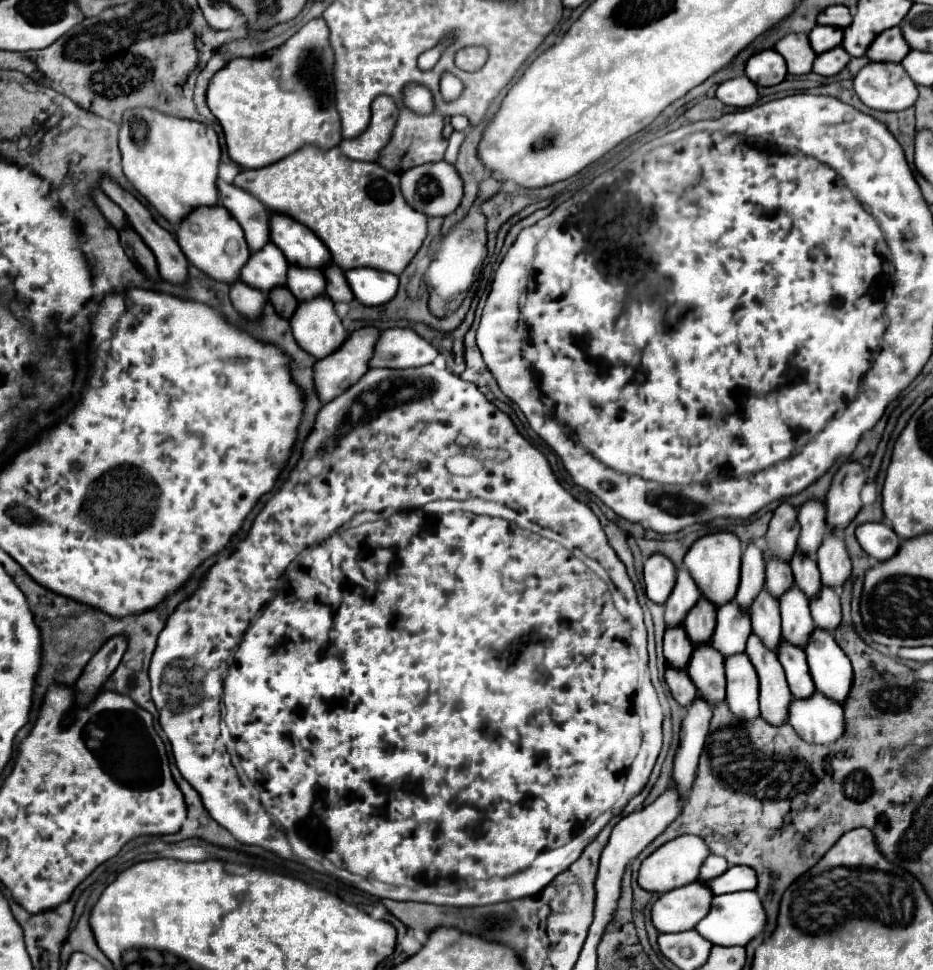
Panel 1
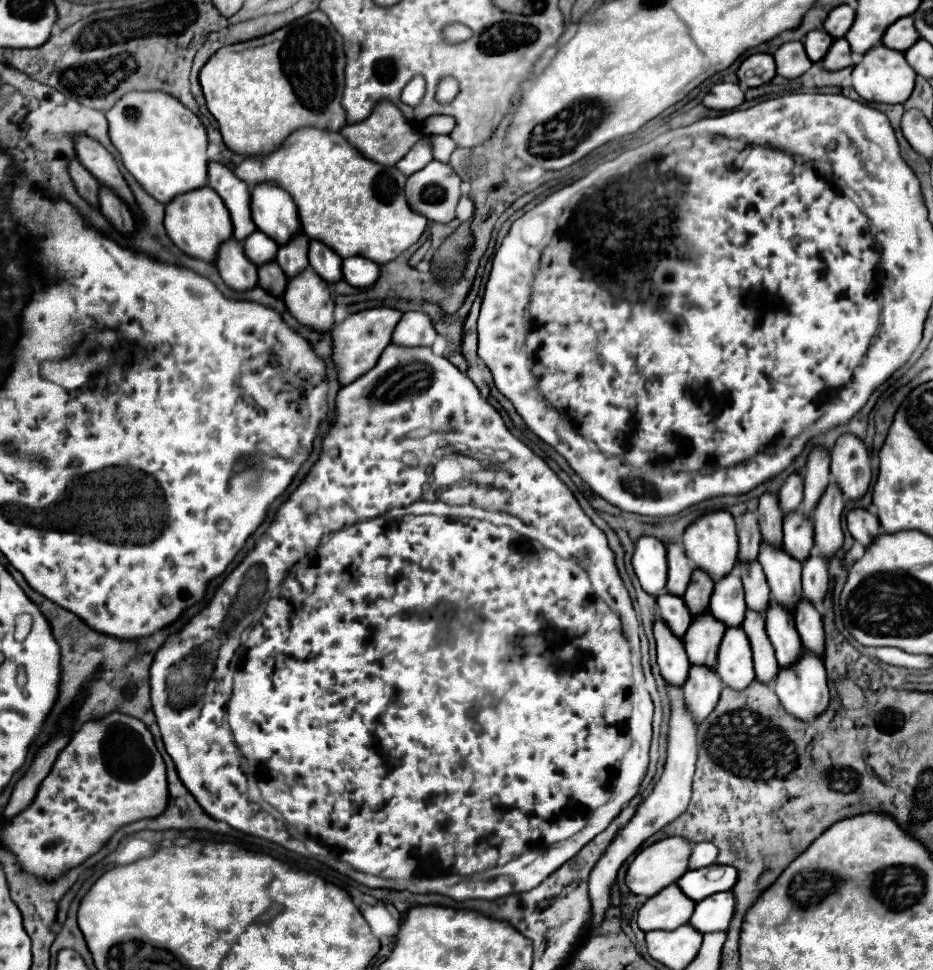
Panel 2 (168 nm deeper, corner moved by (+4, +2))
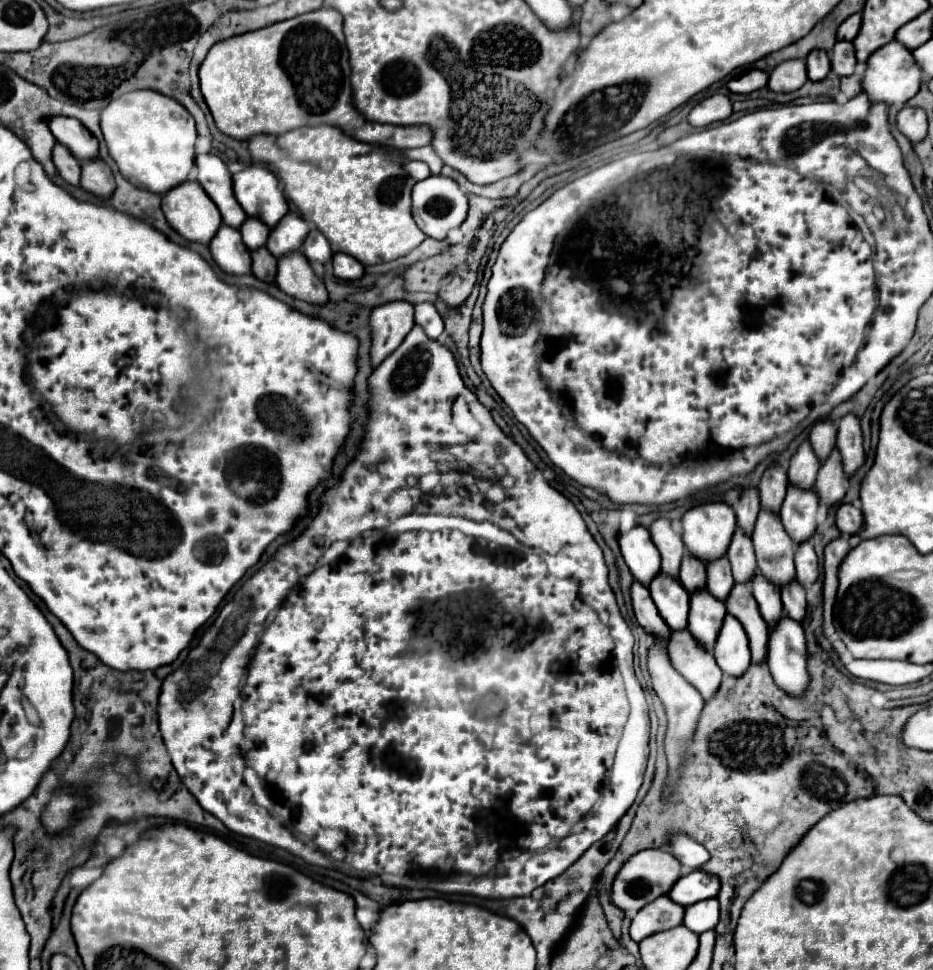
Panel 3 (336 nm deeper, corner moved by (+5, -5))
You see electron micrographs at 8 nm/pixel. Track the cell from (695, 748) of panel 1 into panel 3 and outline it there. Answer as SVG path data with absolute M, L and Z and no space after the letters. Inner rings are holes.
M681 631L681 635L673 635L673 643L669 645L669 659L673 667L691 683L705 701L715 697L717 687L721 685L721 669L717 667L713 653L701 651L693 639L689 639L689 631Z

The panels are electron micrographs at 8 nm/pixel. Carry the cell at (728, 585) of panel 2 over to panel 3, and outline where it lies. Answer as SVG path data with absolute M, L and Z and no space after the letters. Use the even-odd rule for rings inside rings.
M721 557L719 561L715 561L713 565L709 563L707 565L707 571L709 571L709 583L707 583L707 591L719 599L719 601L727 601L735 581L731 577L731 567L729 567L729 561L727 557Z

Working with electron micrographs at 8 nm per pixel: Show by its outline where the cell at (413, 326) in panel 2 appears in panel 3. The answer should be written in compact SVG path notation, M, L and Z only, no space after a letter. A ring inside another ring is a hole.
M421 303L415 307L415 323L423 327L429 339L437 339L443 333L443 321L431 303Z

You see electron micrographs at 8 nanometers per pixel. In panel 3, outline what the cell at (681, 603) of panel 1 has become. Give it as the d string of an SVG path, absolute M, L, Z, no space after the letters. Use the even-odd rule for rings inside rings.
M667 519L653 521L653 525L649 527L649 533L661 553L661 571L665 575L669 575L671 579L679 579L679 567L687 553L681 537L673 531L673 527Z

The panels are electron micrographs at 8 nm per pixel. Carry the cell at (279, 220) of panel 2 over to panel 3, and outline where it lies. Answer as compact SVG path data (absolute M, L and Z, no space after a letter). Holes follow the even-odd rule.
M251 165L245 171L233 175L233 183L235 197L247 217L259 219L269 229L275 229L277 223L289 213L287 199L271 171Z

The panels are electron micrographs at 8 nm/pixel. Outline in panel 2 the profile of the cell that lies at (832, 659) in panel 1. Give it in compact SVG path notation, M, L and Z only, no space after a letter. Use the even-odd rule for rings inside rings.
M802 600L798 608L794 608L794 620L796 620L796 630L800 634L802 646L812 650L816 656L824 656L824 628L822 628L822 616L820 612L808 602Z

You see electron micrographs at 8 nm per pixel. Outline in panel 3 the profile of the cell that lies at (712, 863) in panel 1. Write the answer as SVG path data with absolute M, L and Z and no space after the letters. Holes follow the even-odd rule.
M675 835L673 837L673 843L669 845L669 849L673 851L673 855L681 861L681 865L685 867L685 869L689 869L689 871L693 871L693 869L699 869L701 865L705 865L707 861L709 861L709 851L701 845L701 843L697 843L697 841L693 841L691 837L685 837L685 835Z

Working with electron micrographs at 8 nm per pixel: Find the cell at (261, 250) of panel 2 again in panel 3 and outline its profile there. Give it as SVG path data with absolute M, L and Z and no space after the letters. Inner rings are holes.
M247 219L241 225L241 237L243 237L243 243L249 247L249 251L257 251L257 249L265 247L267 239L269 239L269 233L271 233L269 227L265 227L257 219Z

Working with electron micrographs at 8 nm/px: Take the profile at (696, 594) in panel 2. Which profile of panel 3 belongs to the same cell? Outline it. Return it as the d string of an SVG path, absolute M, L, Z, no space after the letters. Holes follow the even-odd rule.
M685 557L685 563L681 563L681 575L679 575L681 585L689 593L705 589L705 585L707 585L707 571L705 569L707 569L705 563L701 563L699 559Z

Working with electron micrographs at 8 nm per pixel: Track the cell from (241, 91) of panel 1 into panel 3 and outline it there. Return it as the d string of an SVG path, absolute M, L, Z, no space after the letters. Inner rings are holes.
M321 7L319 11L305 13L285 23L275 23L261 31L251 31L249 35L239 35L237 39L227 39L211 47L209 55L199 67L201 93L213 115L213 121L221 133L237 141L249 141L257 135L283 135L297 127L315 127L315 125L333 125L345 135L375 143L389 145L397 149L423 147L431 145L433 131L427 125L415 127L397 127L397 125L377 125L359 115L351 103L351 85L349 85L349 63L347 47L343 37L343 19L337 11Z

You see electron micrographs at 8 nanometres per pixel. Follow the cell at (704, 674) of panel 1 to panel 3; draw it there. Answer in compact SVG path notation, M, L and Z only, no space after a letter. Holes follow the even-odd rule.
M701 591L701 595L691 595L687 631L703 649L713 651L725 615L727 615L725 605L717 603L717 599L709 595L709 591Z

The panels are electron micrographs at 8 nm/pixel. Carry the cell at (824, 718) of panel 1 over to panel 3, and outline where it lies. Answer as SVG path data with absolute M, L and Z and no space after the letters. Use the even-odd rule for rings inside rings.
M785 617L769 633L767 665L781 691L793 699L805 697L811 677L807 671L807 639L801 623Z

